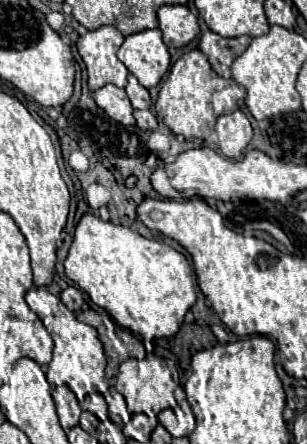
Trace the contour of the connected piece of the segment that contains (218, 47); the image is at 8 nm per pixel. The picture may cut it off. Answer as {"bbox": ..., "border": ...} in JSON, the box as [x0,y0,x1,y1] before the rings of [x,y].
{"bbox":[200,31,252,79],"border":[[[206,31],[200,37],[200,51],[208,57],[212,69],[220,77],[230,79],[230,65],[232,65],[232,61],[246,51],[250,41],[252,39],[248,35],[224,39],[224,37],[220,37],[220,35],[212,33],[212,31]]]}

